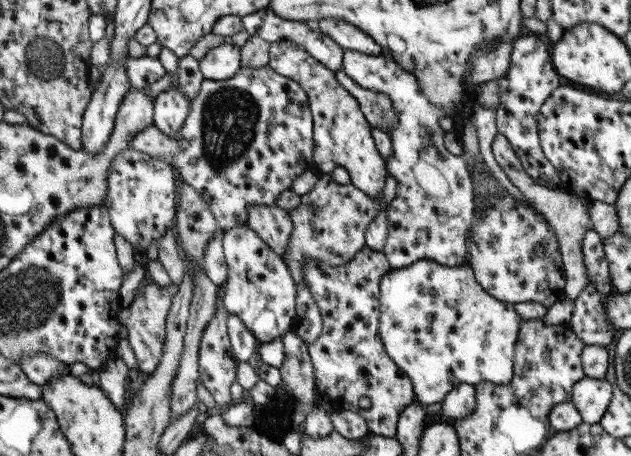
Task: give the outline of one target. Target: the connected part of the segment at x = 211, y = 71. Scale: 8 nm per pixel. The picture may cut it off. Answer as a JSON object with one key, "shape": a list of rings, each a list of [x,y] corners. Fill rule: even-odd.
{"shape":[[[226,41],[209,49],[198,60],[199,71],[204,80],[226,80],[235,76],[242,69],[240,64],[240,47]]]}

